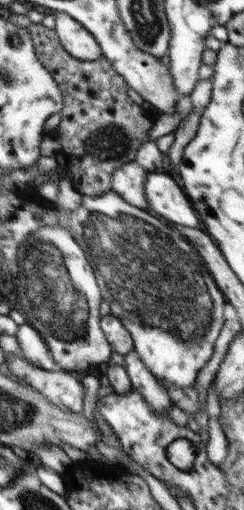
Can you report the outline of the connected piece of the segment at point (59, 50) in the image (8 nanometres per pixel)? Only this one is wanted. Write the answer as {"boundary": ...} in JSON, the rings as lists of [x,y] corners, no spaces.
{"boundary":[[[41,23],[27,27],[34,49],[42,65],[52,74],[63,95],[61,121],[55,129],[62,151],[96,175],[96,187],[88,195],[102,195],[111,190],[111,175],[136,155],[137,148],[148,137],[153,122],[145,115],[145,107],[136,104],[128,95],[127,81],[103,55],[94,61],[72,57],[60,43],[55,29]]]}

